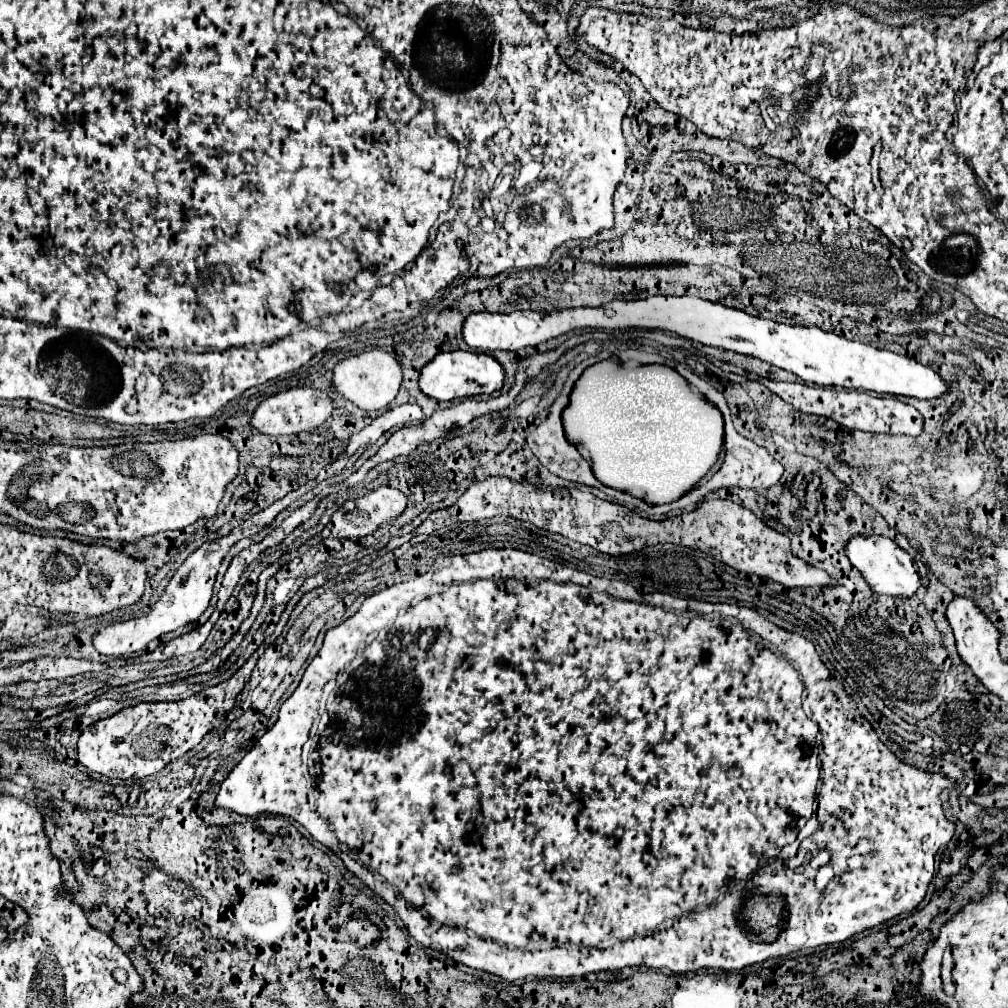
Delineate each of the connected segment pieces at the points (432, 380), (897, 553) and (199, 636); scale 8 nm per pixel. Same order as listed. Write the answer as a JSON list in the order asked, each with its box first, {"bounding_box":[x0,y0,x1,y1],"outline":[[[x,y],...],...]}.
[{"bounding_box":[420,351,504,401],"outline":[[[446,351],[438,353],[422,371],[420,371],[420,391],[438,399],[452,401],[458,397],[474,397],[474,395],[490,395],[504,385],[504,369],[502,365],[486,353],[474,351]]]},{"bounding_box":[846,535,928,597],"outline":[[[856,535],[848,541],[846,555],[848,555],[850,563],[862,573],[864,581],[870,585],[870,589],[874,593],[892,595],[892,597],[912,597],[920,587],[928,585],[928,567],[924,563],[916,563],[906,551],[902,551],[888,537]]]},{"bounding_box":[166,627,212,657],"outline":[[[204,627],[192,629],[190,633],[186,633],[186,635],[182,635],[182,637],[176,637],[176,639],[172,639],[170,643],[166,643],[166,651],[168,651],[172,657],[184,655],[184,653],[194,653],[194,651],[198,651],[198,649],[204,645],[204,641],[206,641],[206,637],[208,637],[210,631],[212,631],[212,629],[204,629]]]}]

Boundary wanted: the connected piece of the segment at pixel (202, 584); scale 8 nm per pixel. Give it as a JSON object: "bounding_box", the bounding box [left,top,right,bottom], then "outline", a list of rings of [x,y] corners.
{"bounding_box":[94,537,228,657],"outline":[[[228,537],[216,539],[212,543],[204,543],[174,573],[174,577],[168,583],[166,591],[162,593],[162,597],[158,599],[158,603],[152,607],[152,611],[148,615],[144,615],[142,619],[130,619],[130,621],[114,623],[114,625],[108,625],[108,627],[100,629],[98,635],[94,637],[94,647],[102,655],[122,657],[122,655],[128,655],[128,653],[144,649],[150,641],[158,639],[164,633],[176,631],[176,629],[184,627],[186,623],[196,621],[210,605],[216,573],[218,573],[218,567],[222,563],[222,559],[226,557],[226,553],[228,553]]]}

